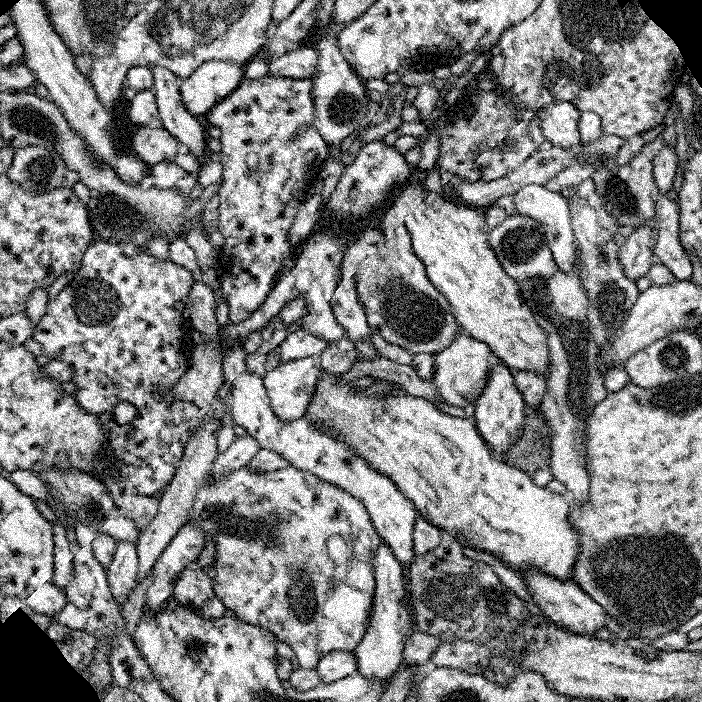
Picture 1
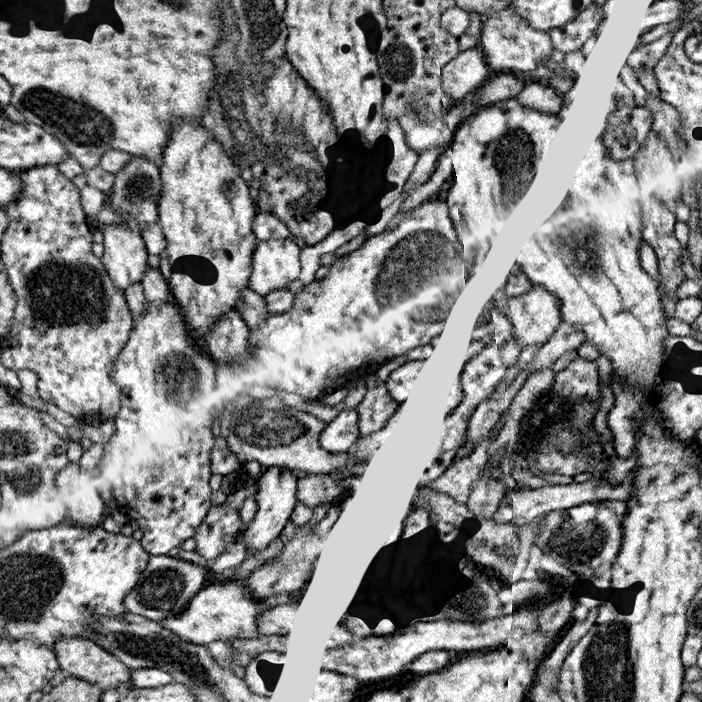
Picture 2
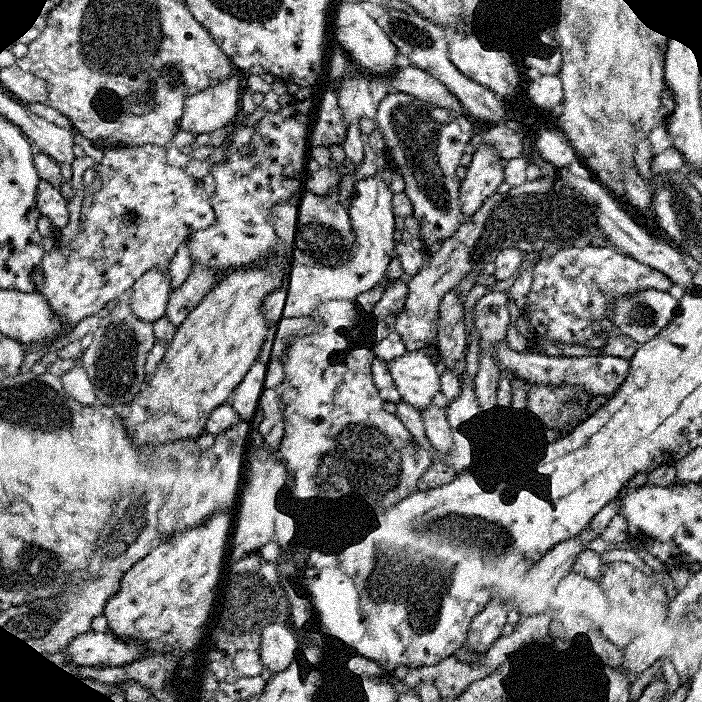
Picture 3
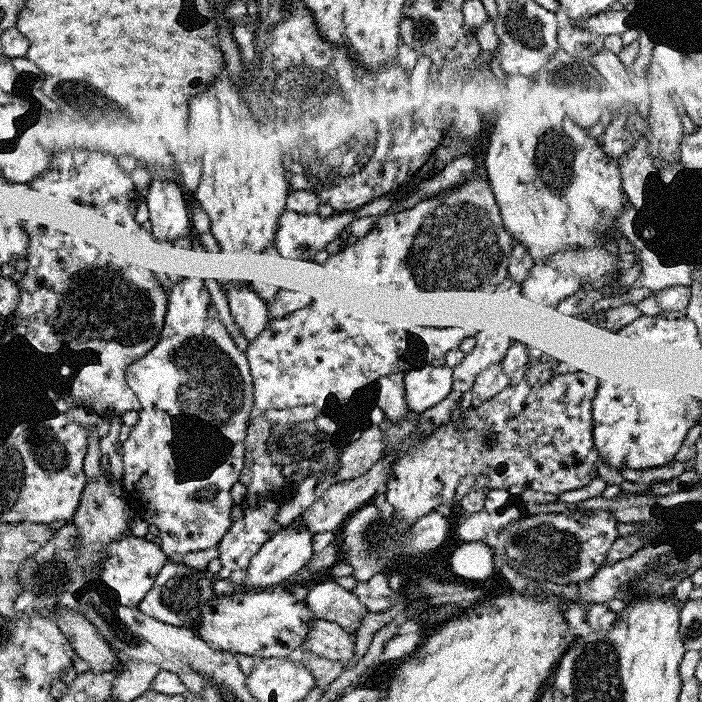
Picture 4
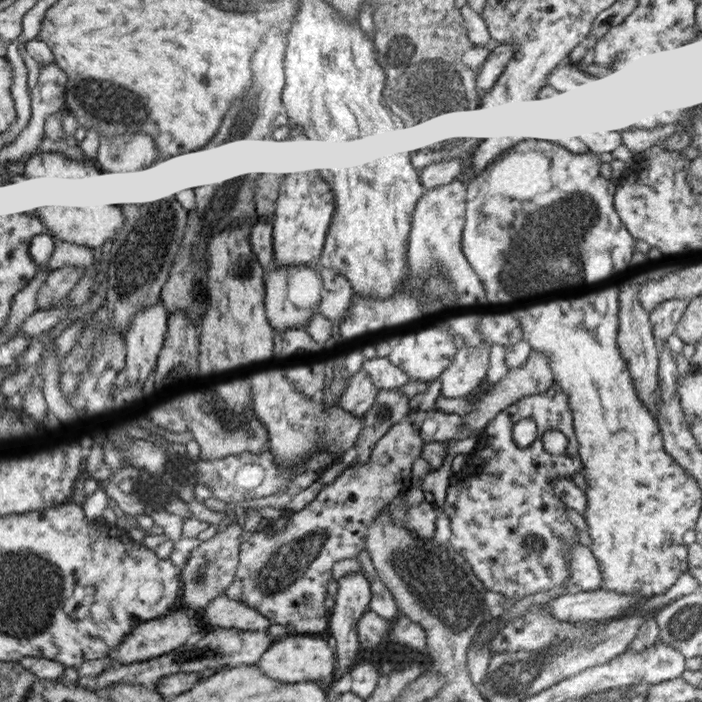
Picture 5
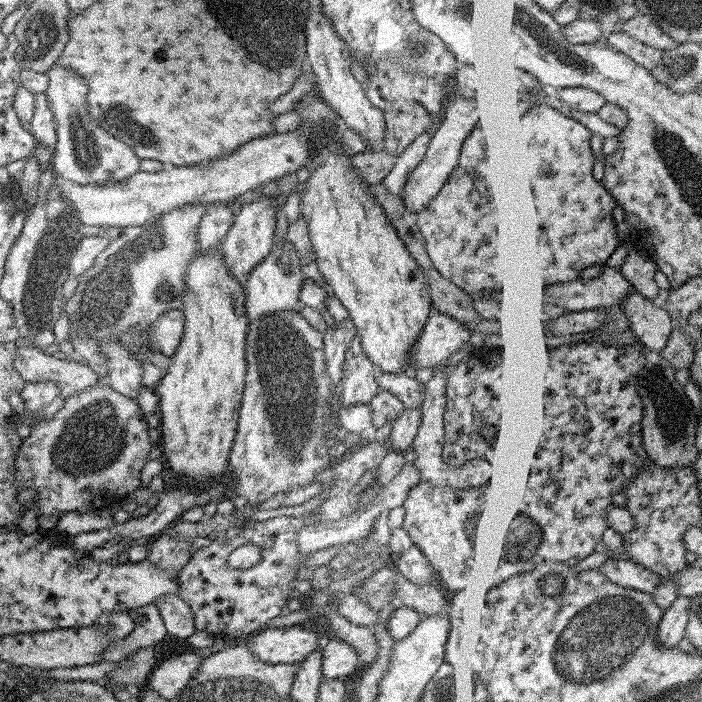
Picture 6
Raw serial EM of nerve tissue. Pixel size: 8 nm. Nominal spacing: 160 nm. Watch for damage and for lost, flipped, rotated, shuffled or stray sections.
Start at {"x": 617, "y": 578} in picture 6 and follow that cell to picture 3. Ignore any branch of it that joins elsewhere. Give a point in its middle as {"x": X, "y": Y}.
{"x": 642, "y": 317}

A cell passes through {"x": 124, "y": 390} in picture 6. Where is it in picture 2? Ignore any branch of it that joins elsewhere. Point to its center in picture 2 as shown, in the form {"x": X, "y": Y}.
{"x": 125, "y": 256}

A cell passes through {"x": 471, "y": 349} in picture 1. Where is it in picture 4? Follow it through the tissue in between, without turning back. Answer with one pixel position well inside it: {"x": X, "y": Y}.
{"x": 300, "y": 236}

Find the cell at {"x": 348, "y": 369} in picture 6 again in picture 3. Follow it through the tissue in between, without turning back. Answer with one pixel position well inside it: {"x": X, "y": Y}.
{"x": 388, "y": 310}

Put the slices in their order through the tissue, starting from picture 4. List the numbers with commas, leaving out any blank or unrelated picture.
4, 2, 3, 5, 1, 6

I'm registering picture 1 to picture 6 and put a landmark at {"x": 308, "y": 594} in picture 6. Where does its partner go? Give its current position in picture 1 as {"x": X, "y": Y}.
{"x": 217, "y": 149}

